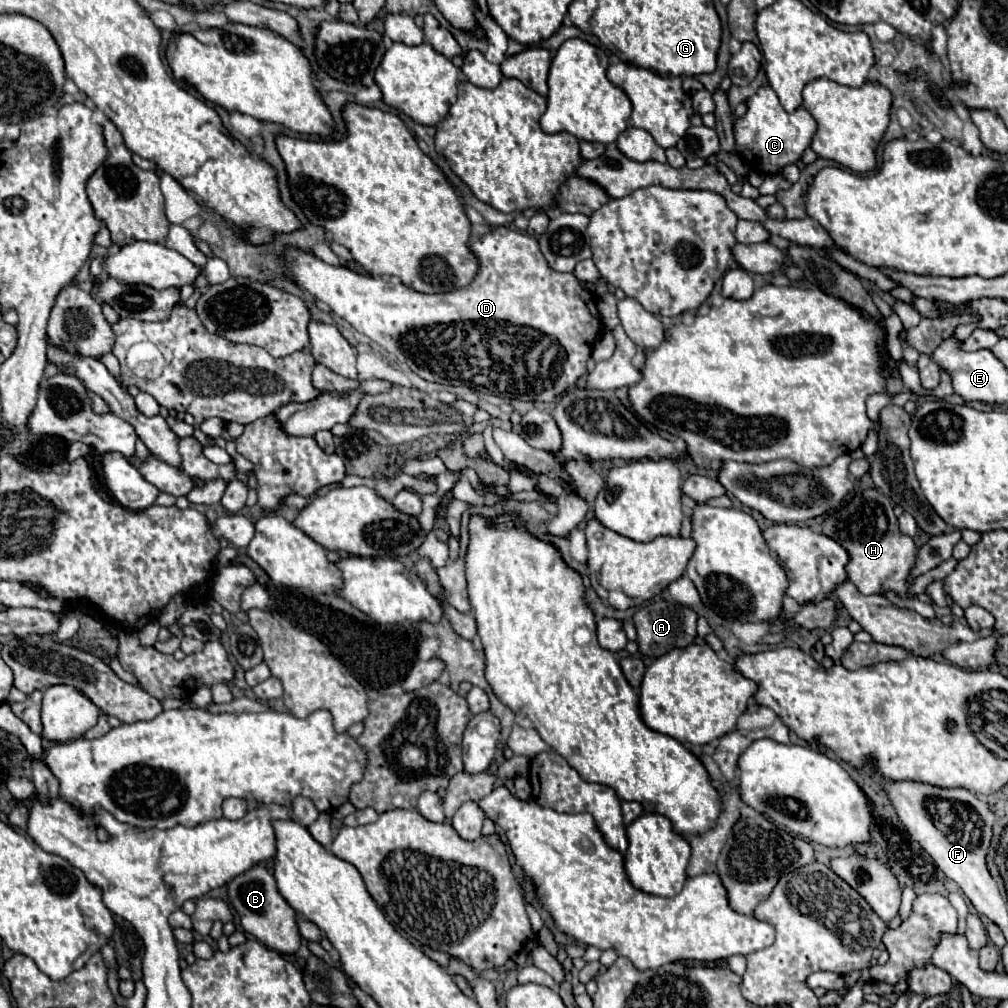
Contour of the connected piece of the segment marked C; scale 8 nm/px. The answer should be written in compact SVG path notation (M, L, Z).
M760 86L756 94L748 98L748 112L742 118L734 120L736 152L752 170L764 176L780 174L786 164L798 162L802 152L810 146L814 134L816 120L810 116L810 112L804 108L786 112L770 86Z

